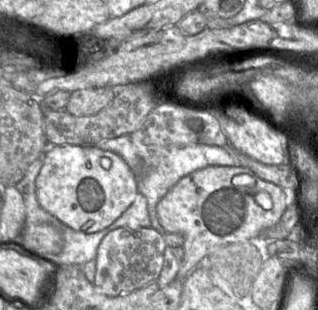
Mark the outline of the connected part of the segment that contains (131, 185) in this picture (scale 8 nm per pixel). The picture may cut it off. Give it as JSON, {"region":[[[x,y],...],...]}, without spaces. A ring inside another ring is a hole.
{"region":[[[59,145],[49,146],[43,154],[43,165],[35,181],[36,198],[40,206],[56,217],[61,223],[75,231],[84,233],[99,232],[109,227],[134,201],[138,193],[136,176],[129,165],[117,154],[99,149],[96,145]]]}

